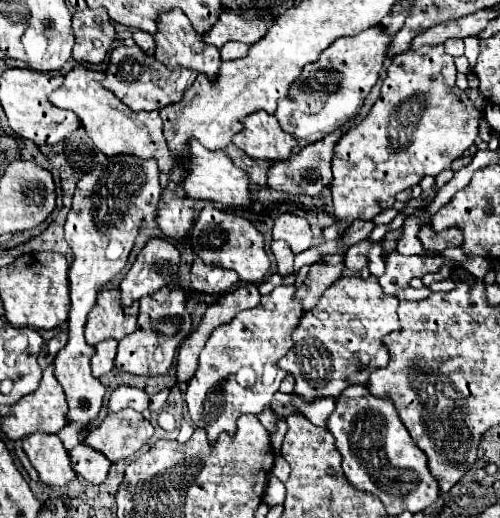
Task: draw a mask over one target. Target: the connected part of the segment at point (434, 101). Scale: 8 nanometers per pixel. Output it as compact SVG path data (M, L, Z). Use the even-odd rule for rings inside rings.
M443 45L409 49L391 61L381 85L381 95L373 103L369 115L357 127L347 131L333 151L331 195L333 215L341 225L341 237L355 219L369 221L373 215L391 209L399 191L417 185L425 175L439 175L475 143L483 113L471 103L467 93L455 85L455 75L457 69L453 65L453 57L443 51Z

